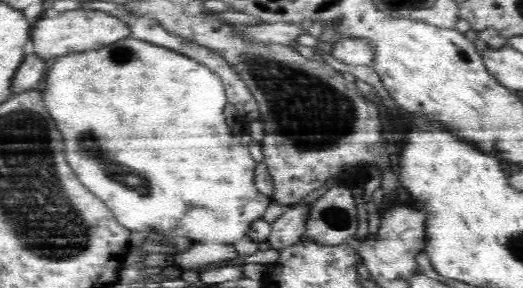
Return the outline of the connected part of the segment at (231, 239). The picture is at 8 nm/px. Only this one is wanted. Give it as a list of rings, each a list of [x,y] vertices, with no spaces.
[[[130,38],[96,50],[57,56],[44,83],[44,105],[66,139],[84,133],[96,137],[122,135],[130,137],[132,151],[148,153],[148,177],[132,179],[132,195],[116,195],[116,183],[110,181],[80,179],[108,207],[116,221],[129,230],[148,231],[167,239],[239,244],[248,224],[262,217],[270,205],[270,199],[252,185],[256,163],[250,159],[248,147],[236,141],[224,123],[224,89],[218,76],[207,67],[164,47]]]

